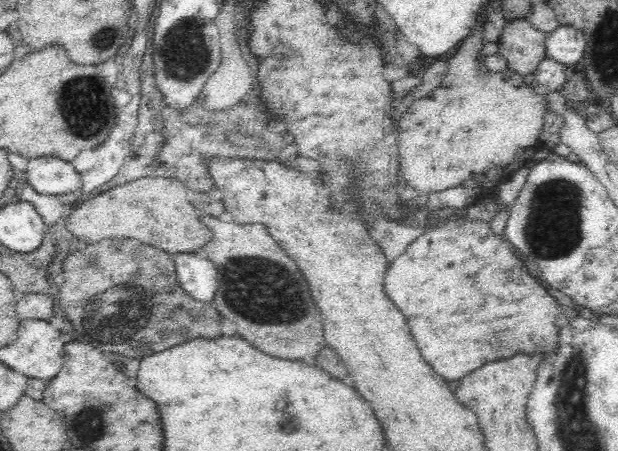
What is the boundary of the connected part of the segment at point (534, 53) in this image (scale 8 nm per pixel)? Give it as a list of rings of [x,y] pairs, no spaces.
[[[527,17],[509,20],[506,22],[503,33],[498,39],[497,53],[505,58],[509,70],[521,76],[534,74],[537,66],[546,58],[546,36],[546,33],[535,29]]]

